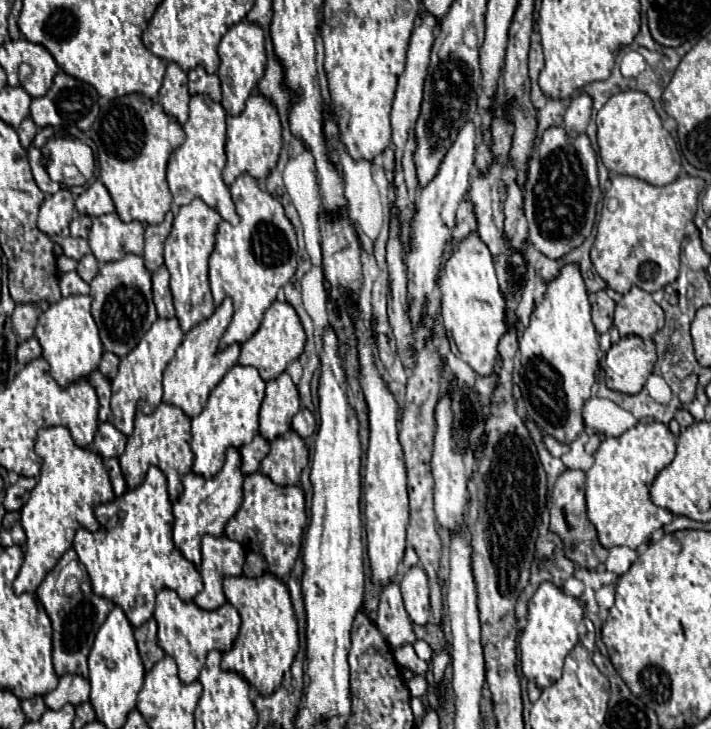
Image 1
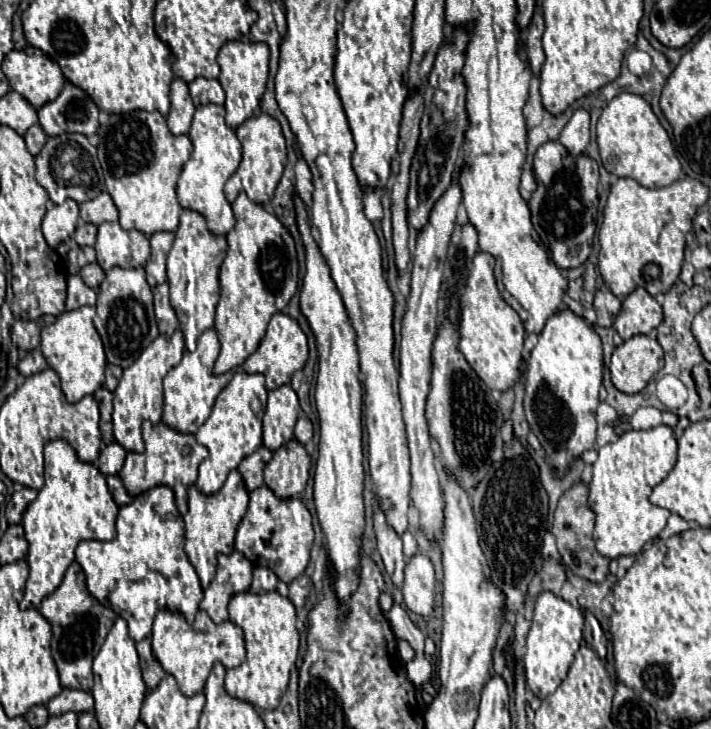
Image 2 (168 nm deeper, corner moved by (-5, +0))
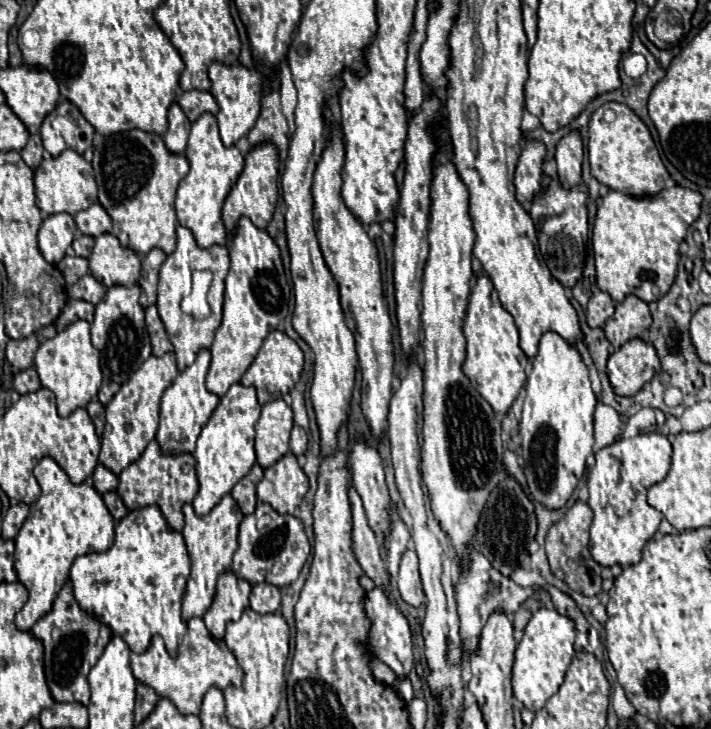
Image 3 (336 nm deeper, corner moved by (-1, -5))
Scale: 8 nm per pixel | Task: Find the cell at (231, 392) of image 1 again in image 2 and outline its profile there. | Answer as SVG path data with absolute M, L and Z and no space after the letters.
M238 369L234 377L230 379L230 383L218 395L212 415L196 431L196 441L204 445L210 453L210 457L200 463L198 481L196 481L196 487L200 487L200 491L204 491L206 495L216 493L224 485L224 479L228 477L228 473L236 469L246 455L250 455L252 451L256 451L256 447L262 445L264 409L266 409L264 375L246 373Z

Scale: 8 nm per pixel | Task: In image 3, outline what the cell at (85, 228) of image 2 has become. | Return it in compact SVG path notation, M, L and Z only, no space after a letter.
M84 234L74 238L74 242L72 242L72 248L74 248L76 256L82 256L82 258L90 258L92 246L94 246L94 238L92 236L84 236Z

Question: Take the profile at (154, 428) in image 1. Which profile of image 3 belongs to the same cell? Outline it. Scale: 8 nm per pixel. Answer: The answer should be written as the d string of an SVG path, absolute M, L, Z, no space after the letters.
M154 440L148 444L144 454L118 476L118 480L120 480L118 494L128 510L138 510L138 508L156 504L162 510L162 514L168 522L168 528L182 532L182 526L184 526L182 506L186 502L190 504L194 500L194 496L198 494L198 480L196 480L194 464L196 464L196 460L192 454L176 454L176 456L162 454L158 442Z

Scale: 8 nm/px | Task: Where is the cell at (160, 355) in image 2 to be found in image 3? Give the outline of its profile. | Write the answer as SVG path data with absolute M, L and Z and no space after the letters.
M168 352L162 358L150 356L140 366L140 370L126 384L122 384L120 392L106 406L106 426L104 426L102 450L100 450L100 458L98 458L102 466L106 466L114 474L120 474L154 440L154 434L158 428L160 398L162 398L164 390L174 382L176 376L178 376L176 358L172 352Z

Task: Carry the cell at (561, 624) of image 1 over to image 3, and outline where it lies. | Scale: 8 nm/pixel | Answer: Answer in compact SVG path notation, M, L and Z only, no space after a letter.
M540 608L532 614L530 622L524 628L524 638L516 648L516 658L512 666L512 690L514 698L524 704L530 712L538 712L544 708L548 698L558 692L564 674L575 655L574 646L576 630L572 620L560 616L556 610Z

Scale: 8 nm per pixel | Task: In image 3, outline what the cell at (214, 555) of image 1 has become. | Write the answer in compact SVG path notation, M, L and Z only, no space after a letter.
M226 572L220 576L216 586L216 598L210 610L204 614L204 622L208 632L214 638L222 638L226 624L234 622L248 608L248 596L252 586L246 580L240 580L234 572Z

